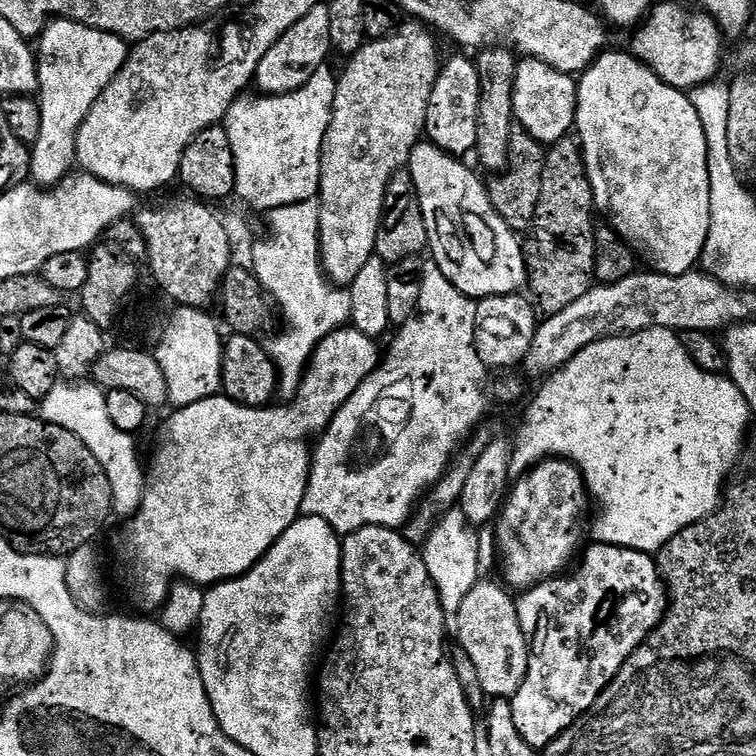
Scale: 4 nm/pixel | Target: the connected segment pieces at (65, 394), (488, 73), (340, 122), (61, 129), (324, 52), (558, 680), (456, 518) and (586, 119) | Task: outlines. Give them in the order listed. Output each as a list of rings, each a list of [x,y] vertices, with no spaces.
[[[57,382],[46,399],[39,401],[38,416],[49,424],[57,424],[70,430],[70,434],[86,442],[94,458],[102,462],[106,478],[110,478],[113,513],[117,517],[124,516],[123,518],[135,516],[144,497],[146,468],[145,465],[140,465],[140,456],[136,453],[135,442],[132,441],[135,439],[129,433],[118,430],[114,422],[110,422],[110,414],[106,410],[105,389],[92,382]]]
[[[501,46],[495,50],[484,50],[475,57],[480,79],[480,117],[478,138],[474,149],[480,155],[480,164],[492,172],[503,173],[508,166],[510,134],[516,119],[514,114],[514,78],[518,63],[517,53]]]
[[[404,22],[391,35],[386,35],[380,40],[369,39],[364,47],[351,56],[344,68],[344,73],[339,73],[336,82],[336,93],[334,94],[334,110],[330,118],[330,126],[326,130],[326,138],[322,142],[322,154],[320,155],[320,191],[318,199],[320,201],[320,263],[324,274],[333,285],[350,286],[354,278],[362,271],[362,266],[370,262],[376,256],[376,243],[378,242],[378,230],[384,217],[384,199],[386,192],[392,181],[392,176],[396,172],[405,171],[406,165],[417,144],[421,143],[425,135],[424,123],[426,122],[426,110],[430,102],[430,94],[436,85],[436,79],[440,77],[442,67],[442,55],[436,49],[437,37],[433,29],[423,22]]]
[[[53,19],[39,37],[38,67],[42,77],[42,96],[48,99],[47,107],[56,111],[56,132],[60,136],[74,138],[80,133],[84,119],[92,115],[94,102],[106,90],[106,86],[118,74],[118,70],[128,61],[129,45],[120,37],[88,28],[85,24],[75,24],[72,20]]]
[[[321,2],[314,6],[314,10],[310,10],[310,14],[306,14],[306,18],[302,18],[293,28],[286,30],[286,34],[282,34],[282,38],[278,38],[274,46],[270,46],[266,58],[262,58],[256,71],[255,87],[260,87],[257,89],[269,96],[281,96],[298,90],[306,86],[306,82],[310,82],[314,70],[323,68],[329,63],[328,52],[332,51],[330,10],[327,3]]]
[[[599,542],[589,543],[583,549],[578,563],[571,569],[570,574],[561,574],[551,580],[544,580],[536,584],[533,588],[527,589],[523,593],[524,597],[516,600],[516,609],[520,625],[528,640],[528,673],[522,682],[522,686],[510,698],[512,713],[514,714],[514,726],[518,726],[518,734],[526,738],[526,742],[531,748],[543,750],[554,738],[558,738],[567,728],[572,725],[579,716],[588,713],[594,706],[594,702],[606,690],[606,686],[622,670],[622,666],[638,650],[638,646],[648,639],[649,634],[657,628],[660,621],[663,620],[665,612],[668,611],[670,603],[670,593],[666,587],[666,581],[660,571],[660,565],[649,553],[639,552],[630,548],[619,548],[613,544],[601,544]]]
[[[458,508],[448,511],[431,532],[426,544],[422,546],[422,555],[430,578],[439,590],[444,617],[449,631],[454,632],[458,626],[458,610],[462,601],[476,583],[479,583],[480,573],[480,542],[477,529],[469,524],[468,519]]]
[[[605,50],[596,57],[596,61],[589,66],[588,69],[579,77],[578,89],[576,92],[576,122],[574,125],[575,131],[578,133],[580,131],[580,136],[578,135],[579,143],[582,145],[583,151],[587,153],[589,157],[596,156],[596,160],[600,163],[600,172],[604,175],[604,188],[608,191],[608,204],[612,207],[612,212],[616,215],[616,224],[614,223],[614,231],[621,240],[628,241],[629,244],[633,246],[639,246],[645,248],[650,255],[656,259],[656,264],[654,264],[655,271],[664,272],[667,276],[681,276],[687,272],[693,271],[701,263],[704,247],[706,246],[706,238],[708,237],[708,231],[710,230],[710,170],[708,169],[708,147],[706,146],[706,134],[702,130],[702,122],[700,121],[700,115],[698,110],[694,110],[692,105],[691,95],[687,91],[670,86],[662,78],[658,78],[658,74],[654,74],[650,71],[647,65],[643,64],[638,57],[633,56],[631,51],[624,50],[624,52],[612,52],[613,50]]]

